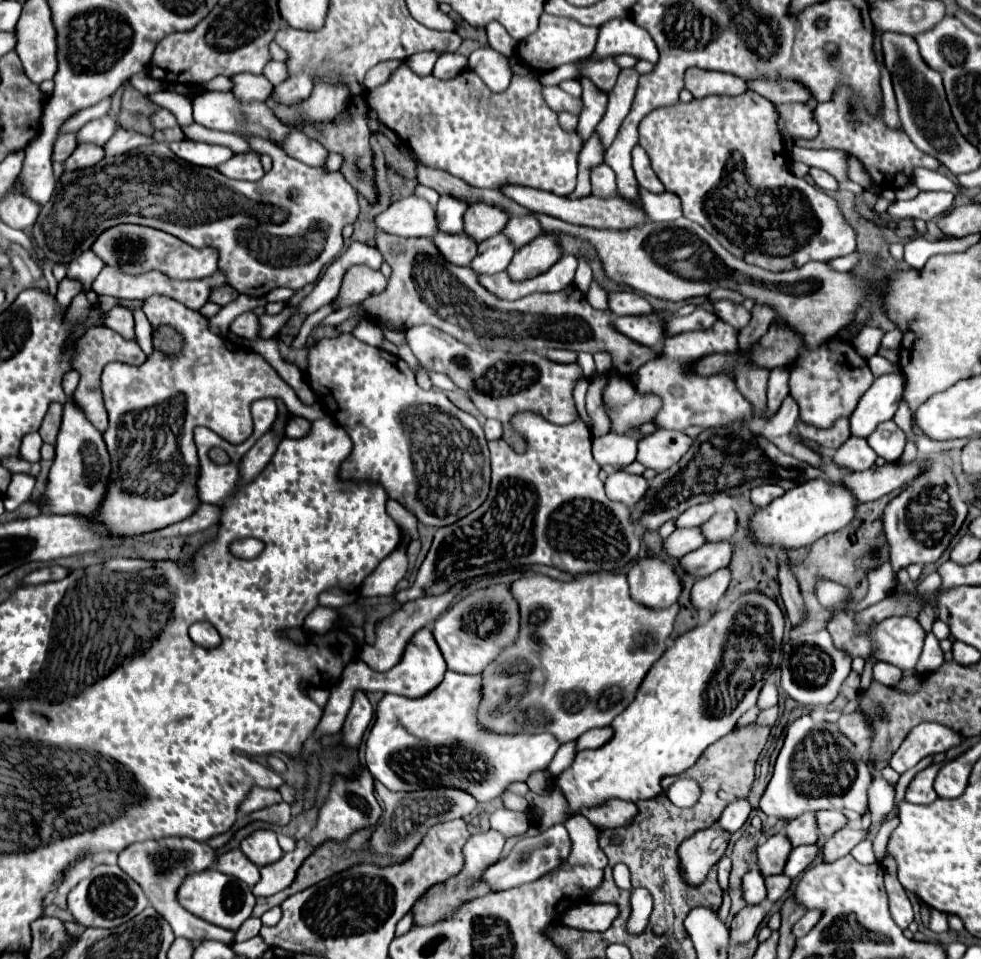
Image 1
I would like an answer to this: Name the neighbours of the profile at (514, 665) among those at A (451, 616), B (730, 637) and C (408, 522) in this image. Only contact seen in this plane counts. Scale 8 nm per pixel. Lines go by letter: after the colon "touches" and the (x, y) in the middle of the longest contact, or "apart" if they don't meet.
A: touches (518, 628)
B: touches (640, 684)
C: apart

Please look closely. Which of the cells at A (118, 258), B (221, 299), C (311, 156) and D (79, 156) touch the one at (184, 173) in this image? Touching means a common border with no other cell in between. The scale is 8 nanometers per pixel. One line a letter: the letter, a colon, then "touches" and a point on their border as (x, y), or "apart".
A: touches (163, 232)
B: touches (234, 288)
C: touches (297, 159)
D: touches (82, 167)

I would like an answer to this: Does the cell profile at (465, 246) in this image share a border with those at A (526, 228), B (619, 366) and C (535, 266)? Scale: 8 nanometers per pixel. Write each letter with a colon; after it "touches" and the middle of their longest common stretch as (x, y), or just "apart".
A: apart
B: touches (445, 258)
C: apart

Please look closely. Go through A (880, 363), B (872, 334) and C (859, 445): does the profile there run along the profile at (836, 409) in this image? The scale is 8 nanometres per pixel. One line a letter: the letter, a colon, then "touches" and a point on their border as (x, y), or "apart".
A: touches (870, 369)
B: touches (858, 352)
C: apart

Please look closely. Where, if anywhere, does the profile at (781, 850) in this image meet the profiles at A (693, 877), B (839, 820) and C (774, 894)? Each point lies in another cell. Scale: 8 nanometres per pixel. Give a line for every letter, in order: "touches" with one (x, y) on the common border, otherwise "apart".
A: apart
B: apart
C: touches (774, 874)

